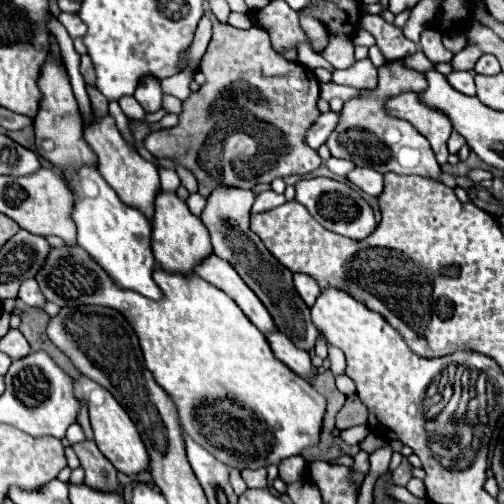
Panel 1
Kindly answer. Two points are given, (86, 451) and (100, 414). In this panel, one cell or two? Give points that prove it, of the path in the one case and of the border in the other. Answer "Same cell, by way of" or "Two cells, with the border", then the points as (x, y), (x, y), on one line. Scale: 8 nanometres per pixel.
Two cells, with the border (94, 440), (101, 454), (113, 464), (118, 473)

